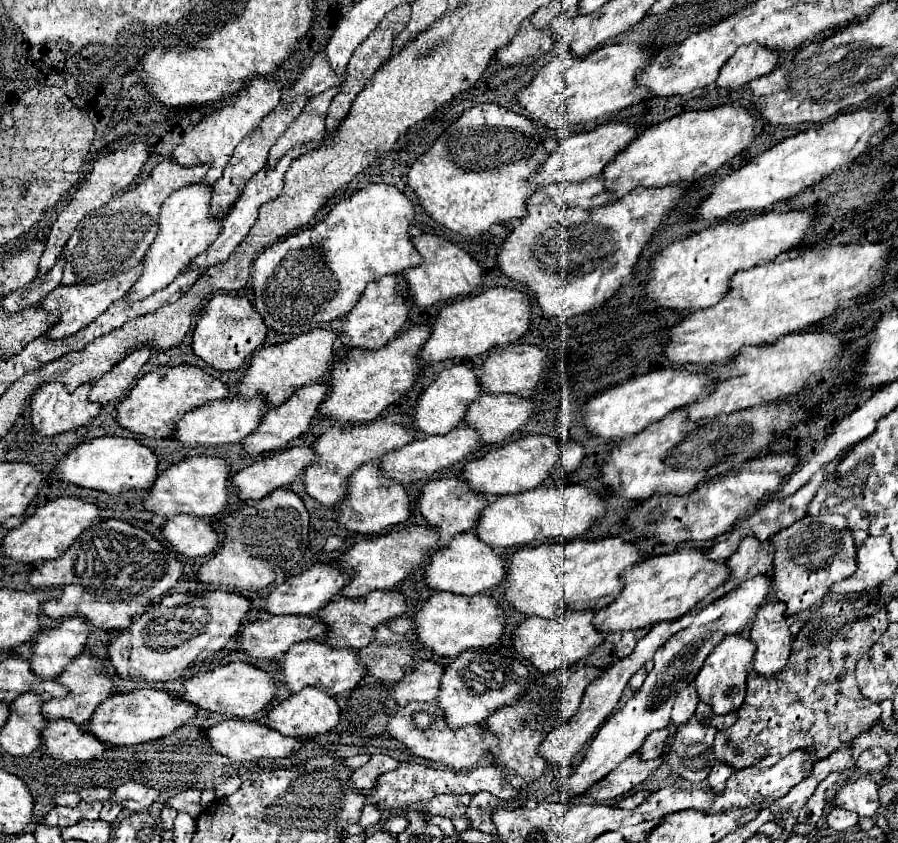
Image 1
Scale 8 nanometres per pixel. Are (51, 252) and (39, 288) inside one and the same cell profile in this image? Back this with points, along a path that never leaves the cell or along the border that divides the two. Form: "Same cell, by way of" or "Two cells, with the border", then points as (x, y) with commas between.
Two cells, with the border (37, 278), (43, 277), (54, 266), (54, 263), (56, 263), (56, 261), (60, 257)

